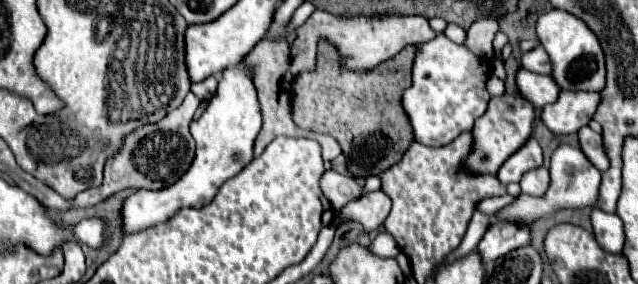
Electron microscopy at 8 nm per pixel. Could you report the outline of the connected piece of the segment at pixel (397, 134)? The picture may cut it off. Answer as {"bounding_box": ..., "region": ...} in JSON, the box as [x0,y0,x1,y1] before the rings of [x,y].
{"bounding_box":[293,39,417,177],"region":[[[321,39],[317,51],[317,69],[313,73],[301,73],[293,81],[295,123],[301,129],[335,137],[347,157],[347,169],[353,177],[383,173],[401,161],[401,153],[405,153],[415,139],[409,117],[401,105],[403,91],[411,87],[415,53],[417,49],[409,47],[371,71],[351,71],[341,63],[339,51],[329,41]]]}

